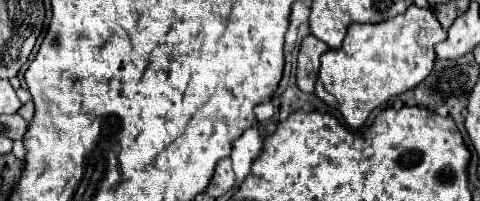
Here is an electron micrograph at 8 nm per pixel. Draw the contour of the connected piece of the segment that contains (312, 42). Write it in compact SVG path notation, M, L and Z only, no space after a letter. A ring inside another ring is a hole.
M312 34L302 40L302 46L298 52L298 70L296 70L298 88L302 92L314 92L314 84L316 84L318 68L320 68L320 56L326 50L328 46Z

